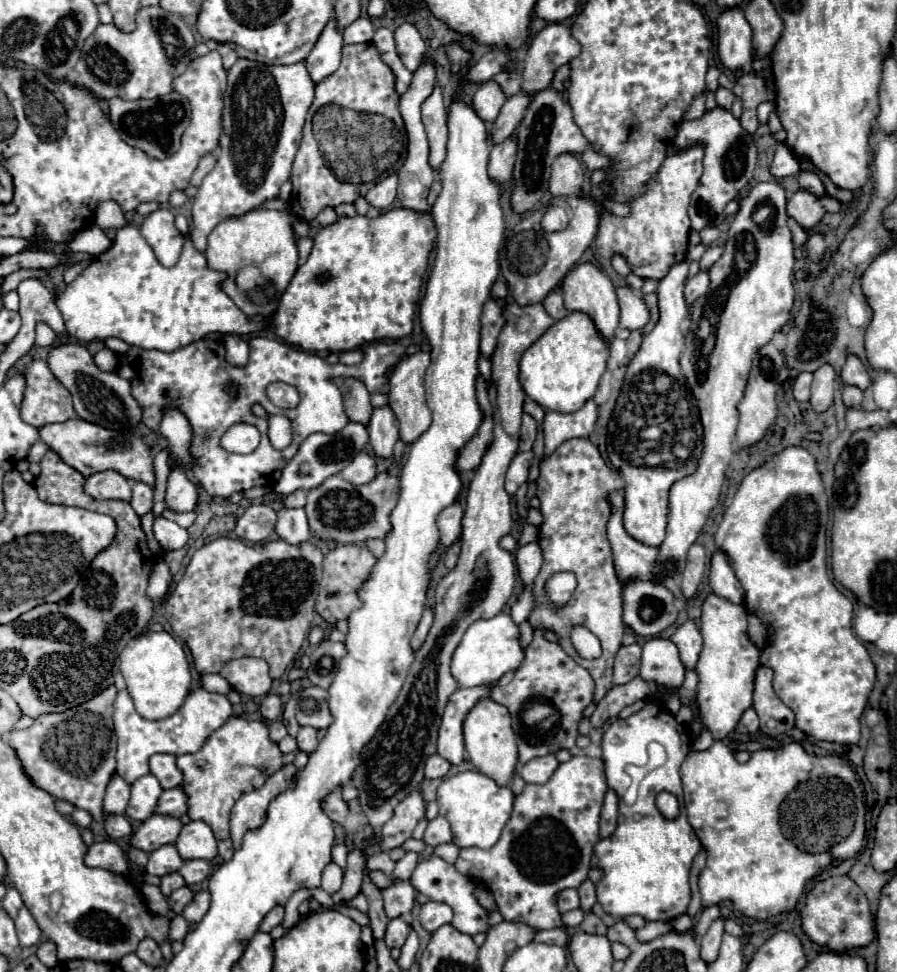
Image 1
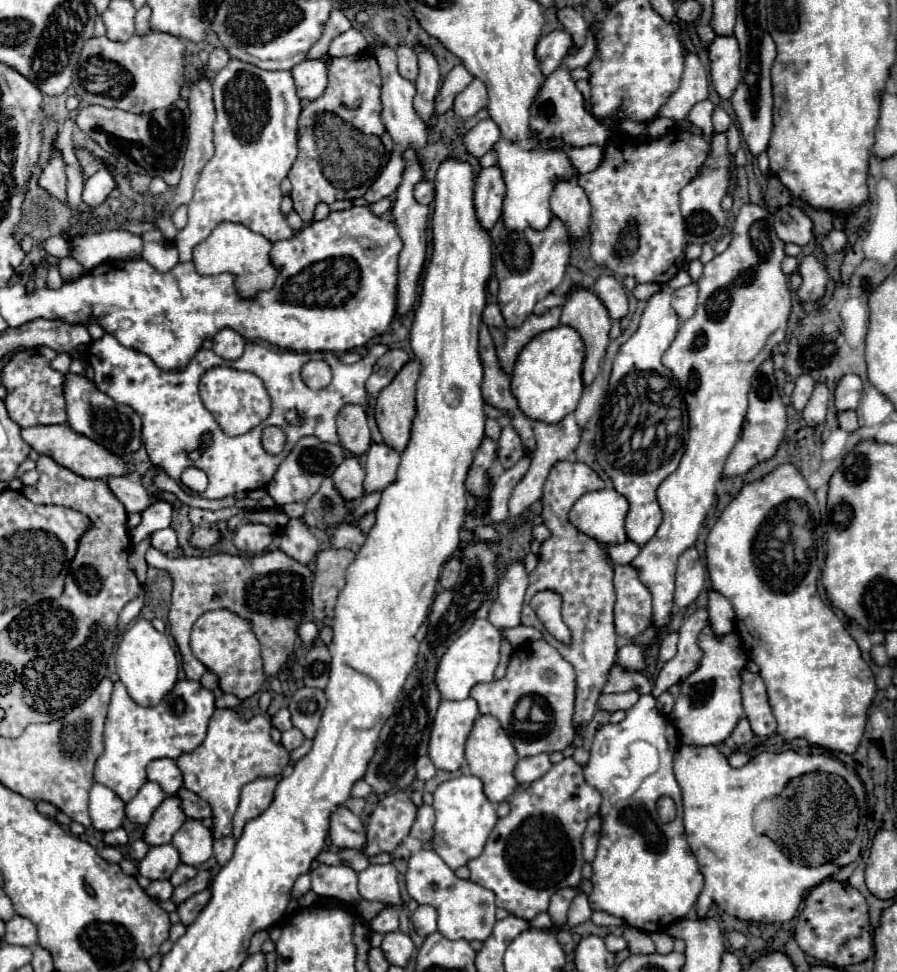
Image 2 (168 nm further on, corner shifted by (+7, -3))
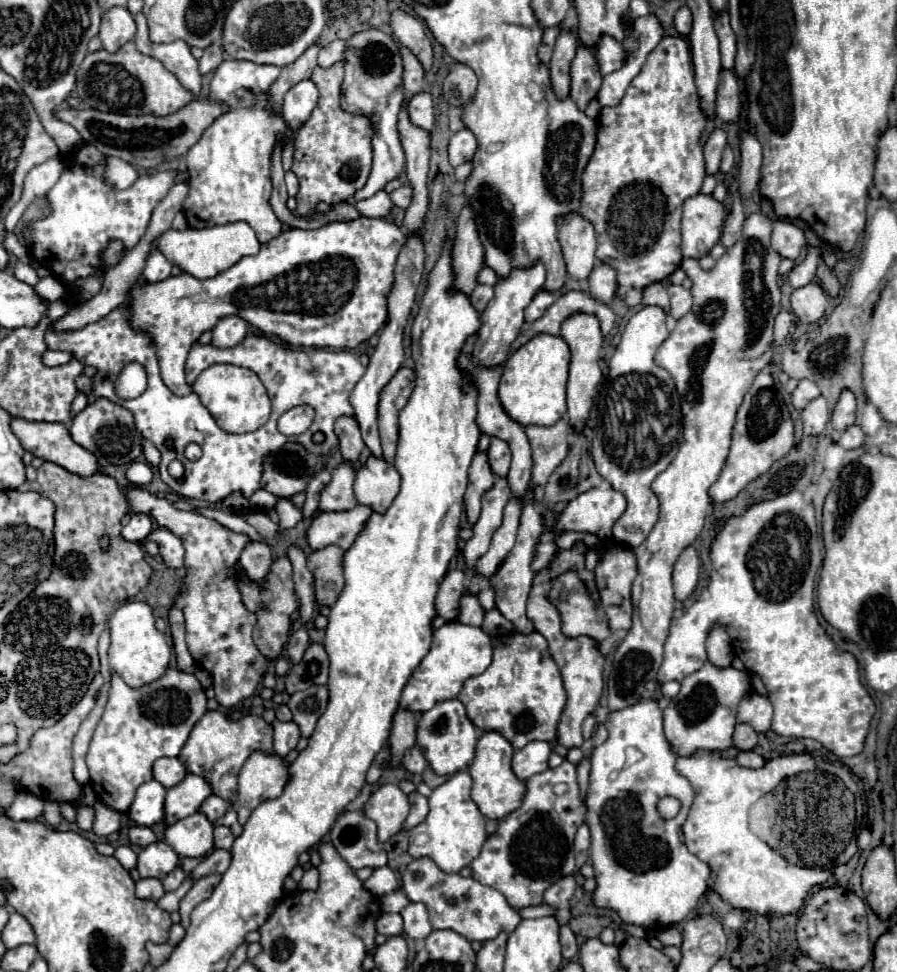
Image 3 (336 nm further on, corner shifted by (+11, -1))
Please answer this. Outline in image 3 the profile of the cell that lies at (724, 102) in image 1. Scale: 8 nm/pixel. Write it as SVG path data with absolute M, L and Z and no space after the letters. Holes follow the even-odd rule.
M715 128L713 134L709 136L707 144L703 146L705 148L705 170L707 170L707 174L717 174L719 172L719 162L721 162L721 154L723 154L725 144L727 144L725 132Z

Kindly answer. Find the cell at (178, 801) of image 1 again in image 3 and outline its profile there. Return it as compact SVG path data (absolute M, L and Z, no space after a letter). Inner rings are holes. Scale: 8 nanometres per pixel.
M209 796L203 806L201 806L201 812L211 820L211 822L217 822L221 816L225 816L225 812L231 808L231 802L221 798L221 796Z

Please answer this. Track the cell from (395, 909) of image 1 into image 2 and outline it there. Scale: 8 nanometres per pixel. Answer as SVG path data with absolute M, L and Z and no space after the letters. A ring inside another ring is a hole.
M385 906L373 920L371 920L371 928L387 934L387 932L395 932L399 928L399 912L393 906Z

